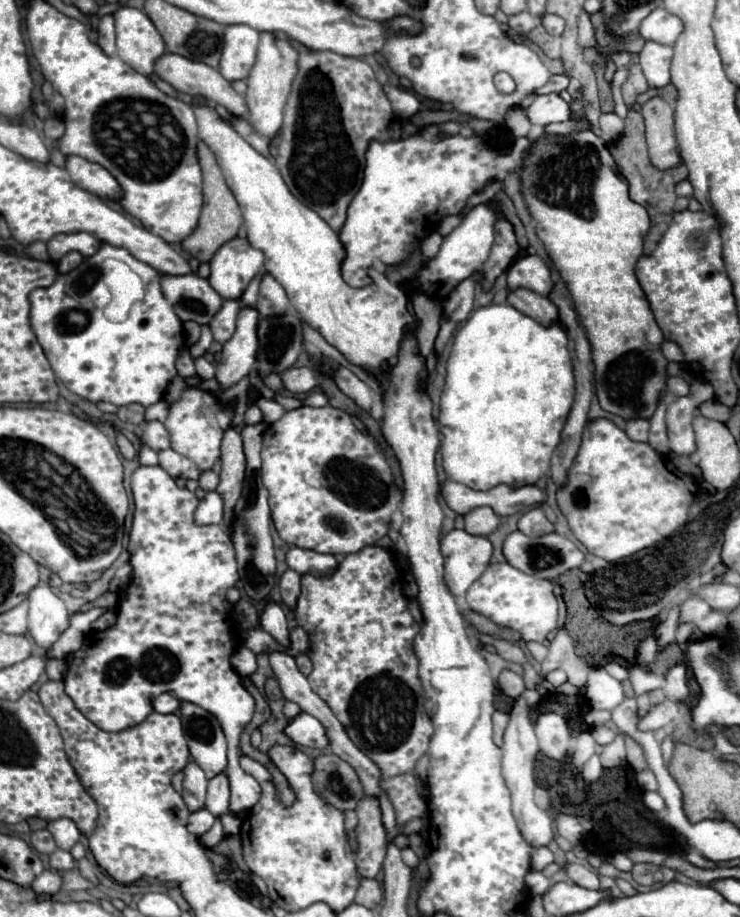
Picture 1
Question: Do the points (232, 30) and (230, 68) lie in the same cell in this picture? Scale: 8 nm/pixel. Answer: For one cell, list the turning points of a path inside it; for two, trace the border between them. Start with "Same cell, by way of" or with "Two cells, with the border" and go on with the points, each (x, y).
Same cell, by way of (233, 49)

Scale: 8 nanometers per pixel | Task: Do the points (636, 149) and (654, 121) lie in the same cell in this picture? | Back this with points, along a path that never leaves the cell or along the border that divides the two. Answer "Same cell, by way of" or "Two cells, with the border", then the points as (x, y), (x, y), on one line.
Two cells, with the border (639, 111), (643, 116), (646, 127), (646, 144), (651, 163), (660, 170), (669, 170), (682, 164)

